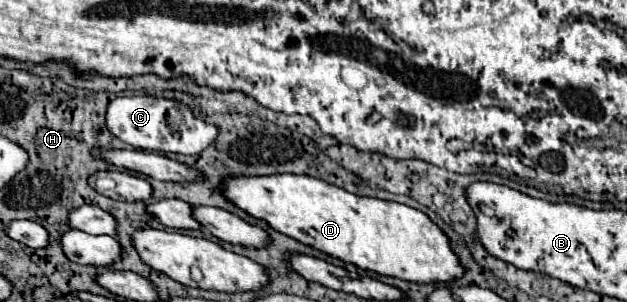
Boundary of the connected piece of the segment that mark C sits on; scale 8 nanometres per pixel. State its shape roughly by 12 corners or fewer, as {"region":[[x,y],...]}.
{"region":[[153,95],[117,97],[107,127],[143,151],[197,155],[219,127]]}

